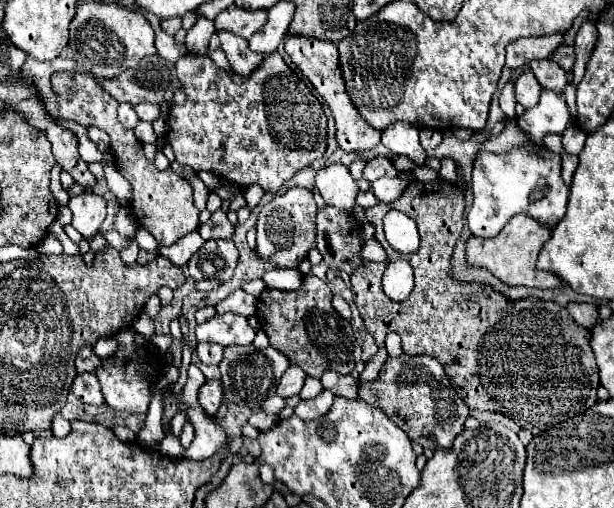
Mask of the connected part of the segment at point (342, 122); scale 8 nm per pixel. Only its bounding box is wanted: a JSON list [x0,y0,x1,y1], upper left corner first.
[284,35,380,151]

